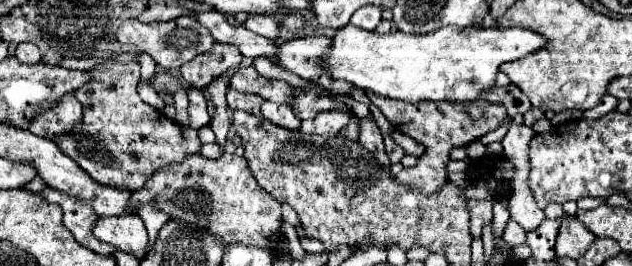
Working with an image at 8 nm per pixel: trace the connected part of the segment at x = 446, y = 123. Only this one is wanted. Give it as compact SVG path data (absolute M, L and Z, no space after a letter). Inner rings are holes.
M369 92L369 100L383 112L383 116L403 134L411 136L415 142L425 146L425 152L417 158L417 166L403 168L395 178L411 188L419 188L425 194L433 194L439 190L439 176L445 174L445 164L449 160L449 154L455 146L467 146L487 132L495 130L503 118L507 116L505 106L491 104L485 100L475 102L393 102L389 98L381 98L379 94Z

